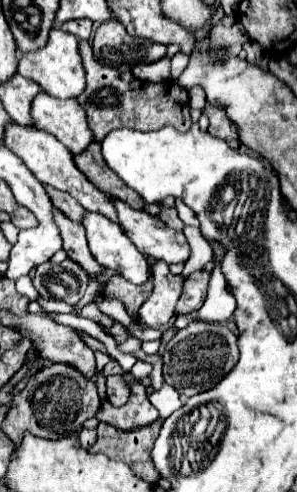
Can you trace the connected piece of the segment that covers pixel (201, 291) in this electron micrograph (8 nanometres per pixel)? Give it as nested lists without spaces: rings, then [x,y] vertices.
[[[190,278],[184,286],[184,292],[182,292],[180,300],[178,300],[176,314],[186,314],[186,312],[198,310],[206,300],[208,282],[210,282],[208,278]]]

